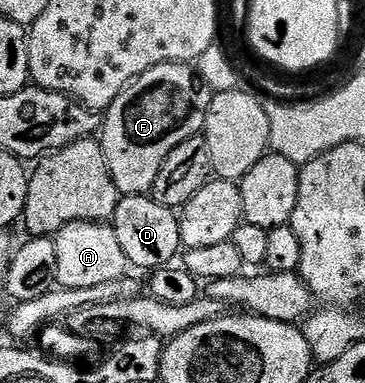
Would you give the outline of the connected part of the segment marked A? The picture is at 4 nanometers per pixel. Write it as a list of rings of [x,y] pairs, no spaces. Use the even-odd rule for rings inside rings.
[[[73,222],[54,233],[57,250],[55,279],[62,288],[92,288],[117,282],[128,275],[129,265],[125,250],[117,240],[114,227],[107,222]]]

